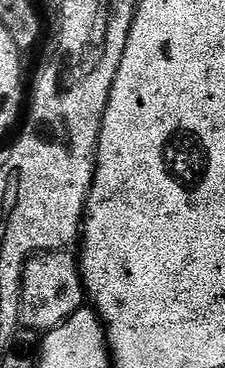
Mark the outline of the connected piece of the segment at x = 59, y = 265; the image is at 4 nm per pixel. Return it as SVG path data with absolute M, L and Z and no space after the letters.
M53 251L31 258L24 269L21 285L20 322L29 332L43 335L67 321L86 301L80 280L79 260L70 251Z

